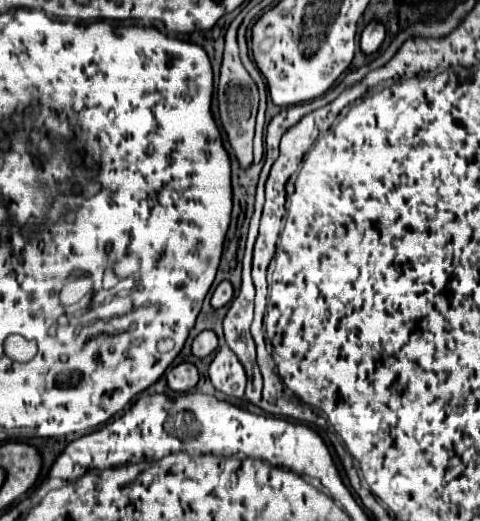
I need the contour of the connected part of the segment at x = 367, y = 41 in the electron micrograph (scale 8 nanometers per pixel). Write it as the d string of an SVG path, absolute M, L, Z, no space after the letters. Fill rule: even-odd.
M370 22L370 24L364 28L362 36L360 36L360 50L362 50L366 56L368 56L368 54L374 54L374 52L380 48L384 36L386 36L384 26L378 24L378 22Z

